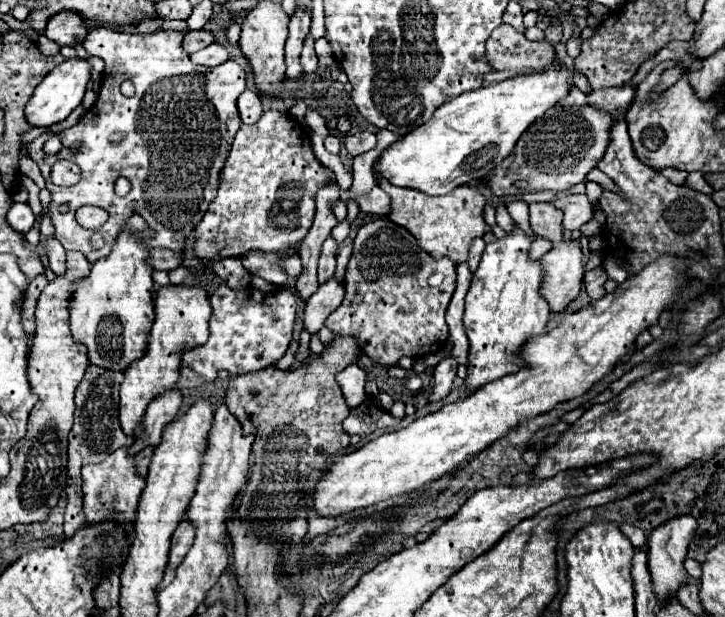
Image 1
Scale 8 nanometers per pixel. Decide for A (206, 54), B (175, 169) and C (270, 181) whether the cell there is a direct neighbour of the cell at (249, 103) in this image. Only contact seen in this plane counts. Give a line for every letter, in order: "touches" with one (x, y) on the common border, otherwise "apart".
A: apart
B: touches (237, 106)
C: touches (254, 121)

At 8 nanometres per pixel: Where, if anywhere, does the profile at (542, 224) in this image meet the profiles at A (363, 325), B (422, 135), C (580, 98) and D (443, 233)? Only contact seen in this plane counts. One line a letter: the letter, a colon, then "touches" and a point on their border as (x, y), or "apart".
A: apart
B: apart
C: apart
D: apart

